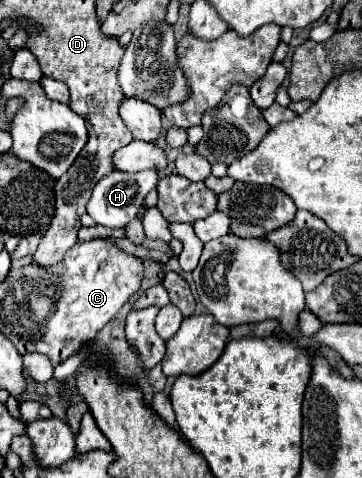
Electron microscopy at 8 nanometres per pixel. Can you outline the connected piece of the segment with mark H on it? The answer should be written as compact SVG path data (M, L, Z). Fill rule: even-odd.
M144 170L140 174L124 174L124 172L110 172L96 186L92 188L92 198L86 204L86 212L106 228L124 228L132 218L136 218L140 204L144 202L146 194L156 188L158 176L156 170Z

